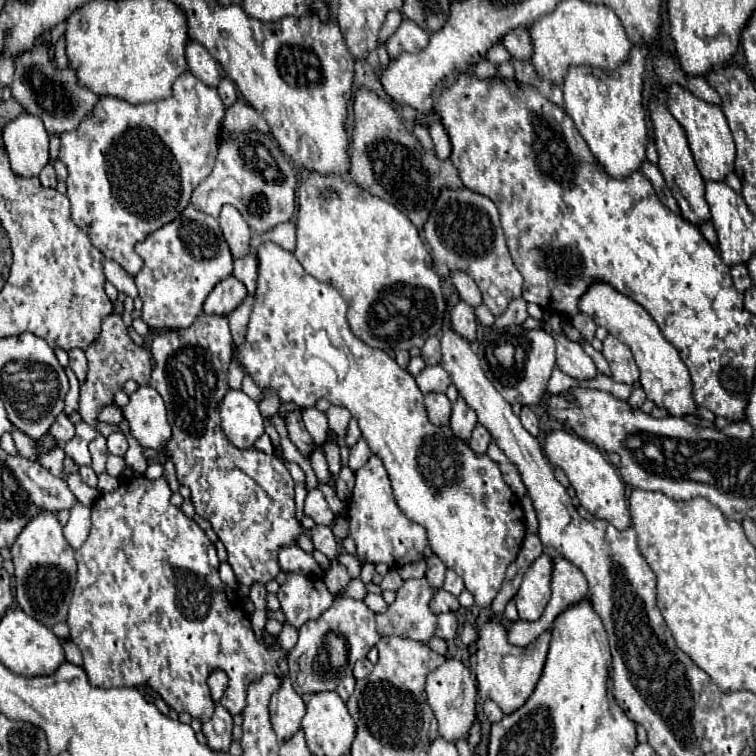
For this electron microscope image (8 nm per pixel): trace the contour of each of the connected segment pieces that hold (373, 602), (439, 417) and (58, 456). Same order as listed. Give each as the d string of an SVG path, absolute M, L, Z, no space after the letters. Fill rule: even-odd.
M366 594L366 598L362 600L370 610L374 610L374 612L382 612L382 610L386 610L386 602L382 600L382 596L380 594Z
M436 392L426 394L424 396L424 406L426 406L430 422L434 422L438 426L446 426L450 422L452 402L446 398L446 394L436 394Z
M54 448L52 452L48 452L48 456L40 456L40 464L50 470L54 476L64 478L64 450L62 448Z

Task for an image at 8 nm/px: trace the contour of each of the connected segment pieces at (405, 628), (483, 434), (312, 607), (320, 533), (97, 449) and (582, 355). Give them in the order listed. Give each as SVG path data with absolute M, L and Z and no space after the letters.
M426 578L420 580L406 580L402 588L396 592L396 600L388 606L384 614L376 614L376 630L380 636L400 636L410 638L416 642L428 644L436 630L436 614L430 610L432 600L432 586L426 582Z
M476 424L472 436L470 436L470 448L476 452L476 454L484 454L486 448L490 444L490 432L482 426L482 424Z
M288 574L286 582L278 590L278 600L286 614L286 622L300 628L310 618L318 618L318 614L330 606L334 596L322 580L312 580L302 574Z
M314 526L310 530L310 538L312 538L312 542L314 542L318 552L322 552L330 562L336 560L338 552L340 552L340 546L338 546L330 526Z
M98 434L90 442L90 454L92 454L92 468L94 468L94 472L96 474L102 474L104 472L104 466L106 466L106 456L108 456L106 438L102 434Z
M554 334L554 340L558 342L556 346L556 366L576 378L576 380L590 380L598 376L598 368L592 362L592 358L582 350L578 342L572 342L560 334Z

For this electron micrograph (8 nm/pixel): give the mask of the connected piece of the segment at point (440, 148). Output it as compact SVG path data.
M438 120L434 122L434 126L430 126L430 134L432 134L432 140L434 140L434 150L436 150L436 156L446 160L452 152L452 144L450 144L450 138L448 138L448 132L444 128L444 124Z

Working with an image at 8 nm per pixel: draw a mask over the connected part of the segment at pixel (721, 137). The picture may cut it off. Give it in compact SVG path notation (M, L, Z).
M670 84L670 86L666 86L664 92L666 92L668 110L686 130L688 144L690 144L692 156L696 160L696 166L698 166L702 178L704 180L724 180L724 176L734 170L736 150L734 150L734 140L732 140L726 116L720 110L720 106L696 98L690 90L682 88L680 84Z

